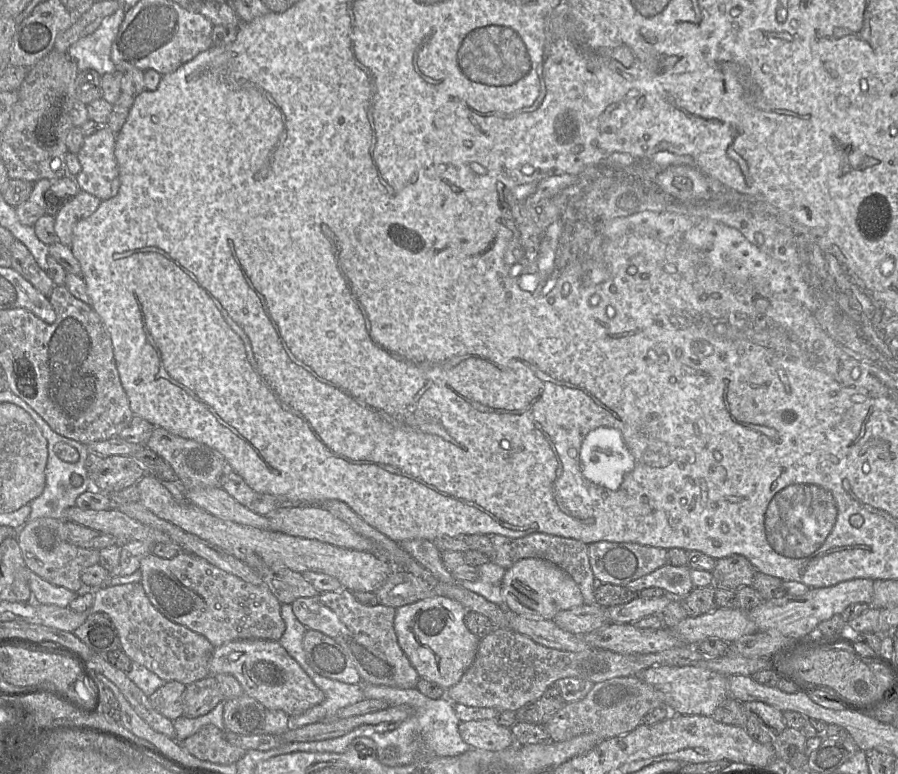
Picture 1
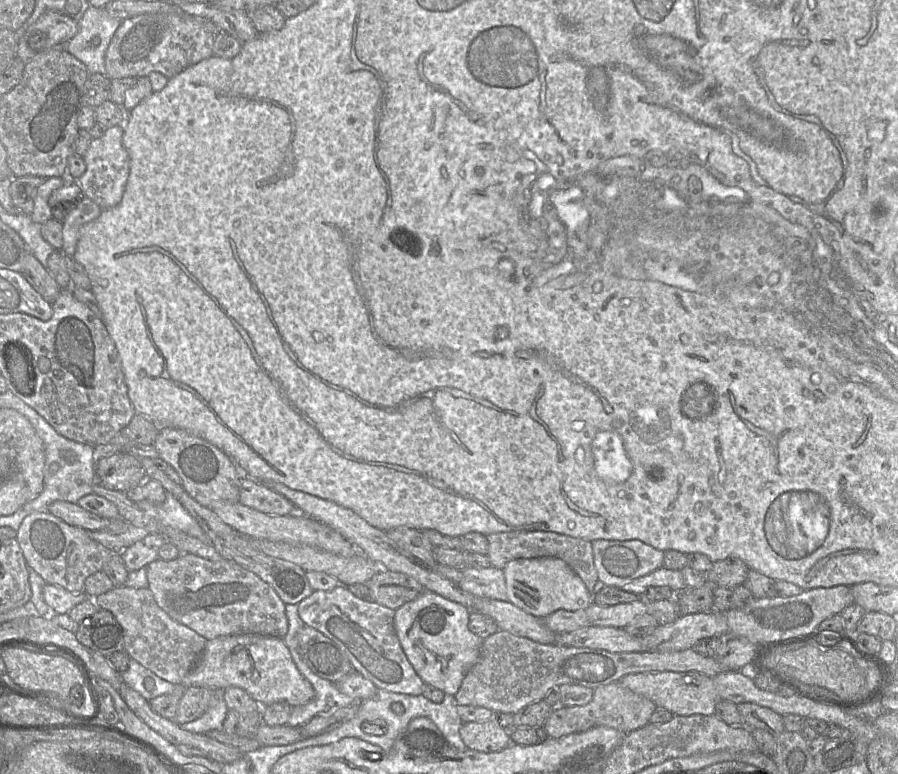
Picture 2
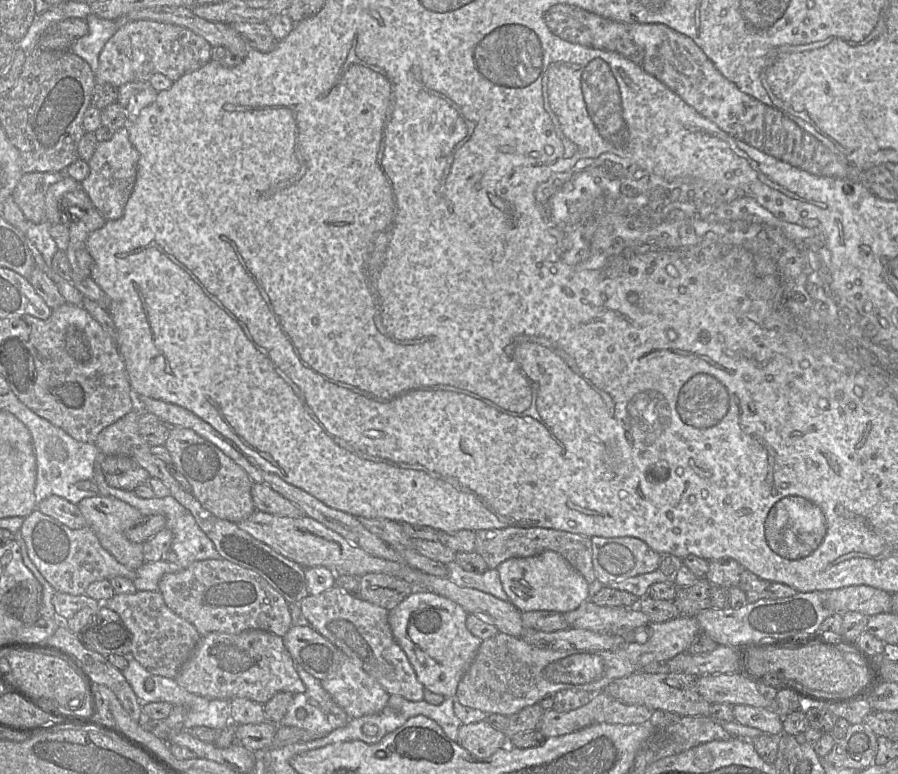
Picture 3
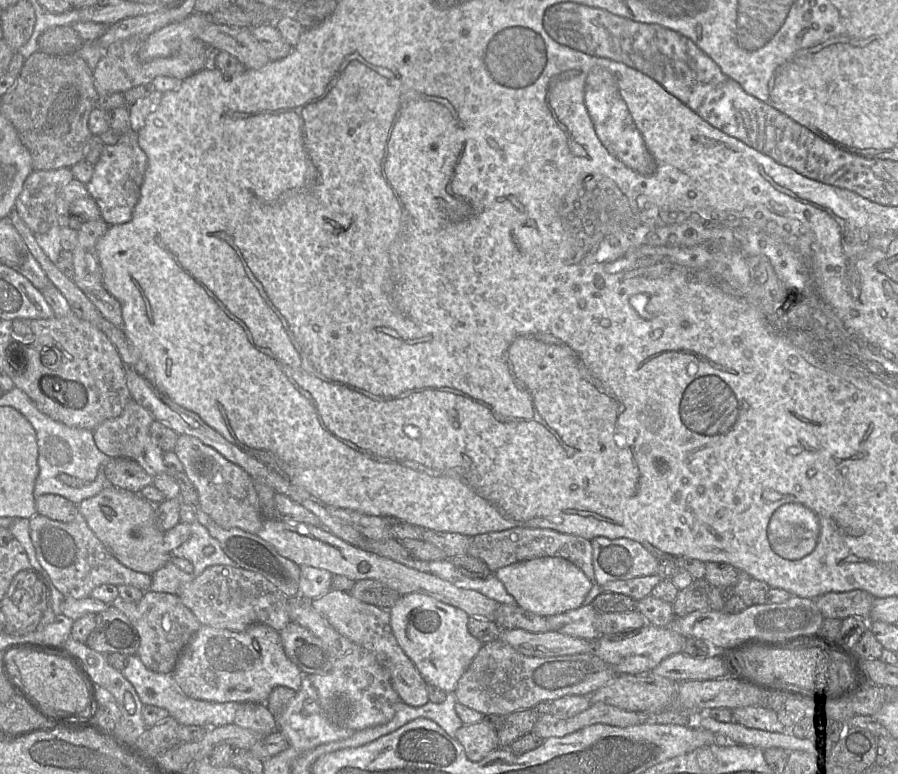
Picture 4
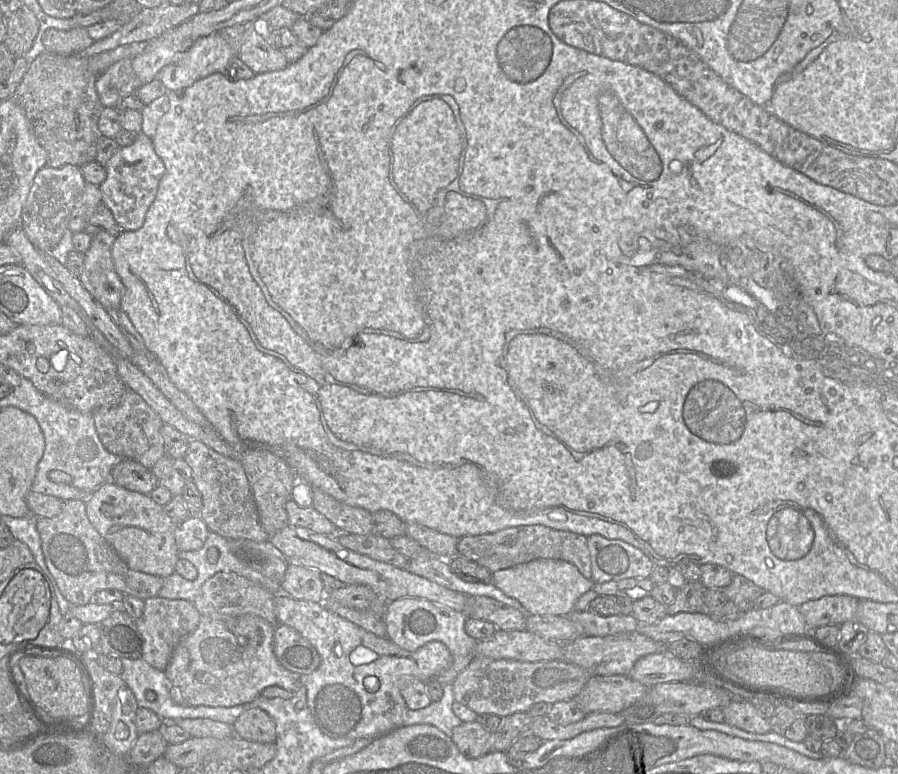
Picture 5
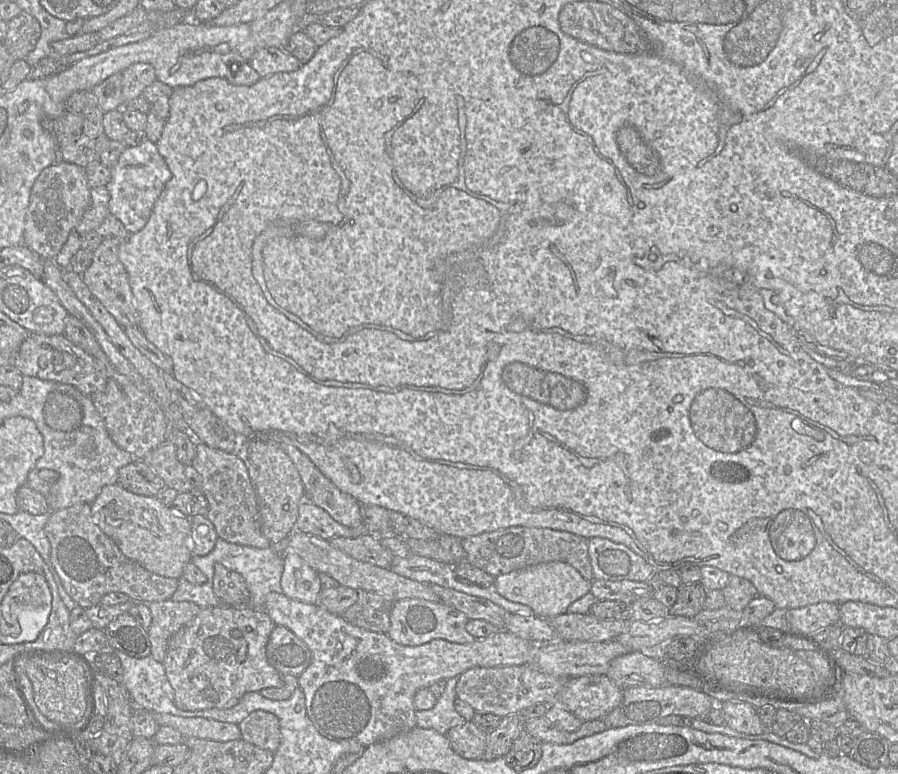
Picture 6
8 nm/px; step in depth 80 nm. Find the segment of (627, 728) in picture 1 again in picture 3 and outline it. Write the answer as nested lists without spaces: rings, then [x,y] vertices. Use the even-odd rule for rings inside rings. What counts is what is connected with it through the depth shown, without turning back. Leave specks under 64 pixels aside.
[[[600,691],[592,695],[590,701],[577,709],[568,712],[545,710],[538,725],[538,730],[546,737],[570,734],[587,726],[599,723],[607,724],[641,724],[648,721],[654,709],[643,705],[623,703],[609,694]]]

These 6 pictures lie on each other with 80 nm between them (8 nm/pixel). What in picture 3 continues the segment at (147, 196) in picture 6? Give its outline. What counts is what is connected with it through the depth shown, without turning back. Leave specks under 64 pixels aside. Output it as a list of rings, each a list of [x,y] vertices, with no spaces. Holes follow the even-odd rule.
[[[128,127],[114,132],[111,139],[101,141],[88,161],[89,175],[80,182],[93,206],[108,220],[120,219],[133,192],[138,174],[139,154],[129,138]]]

